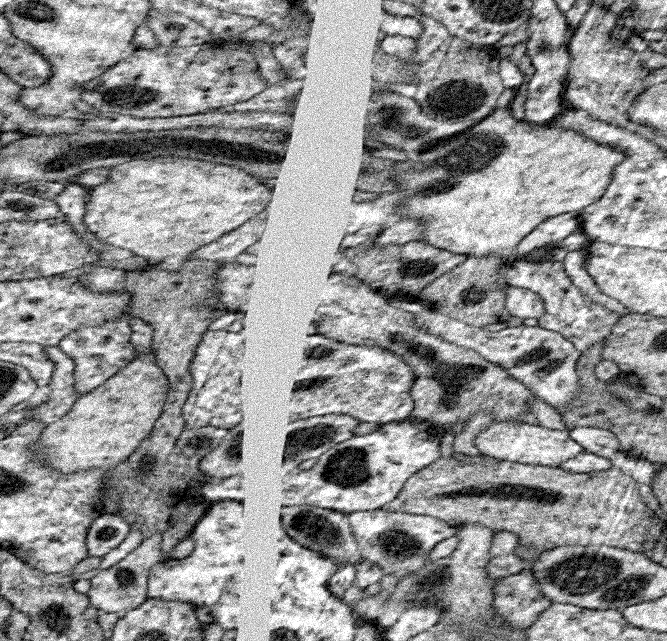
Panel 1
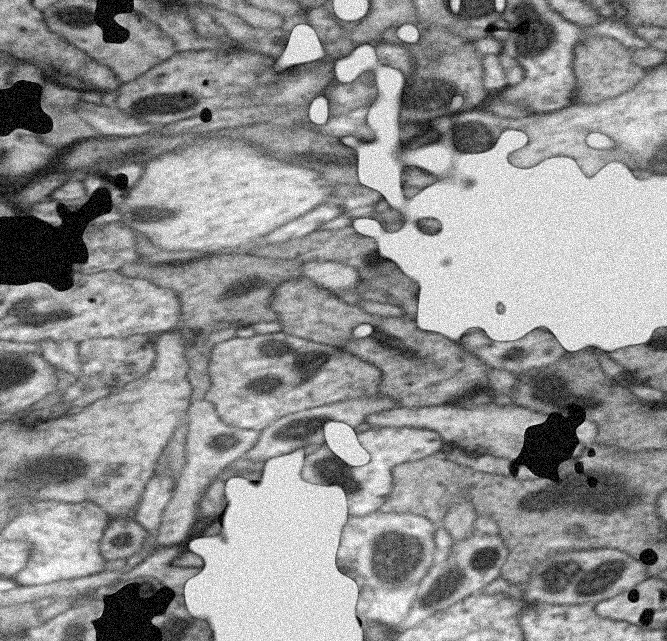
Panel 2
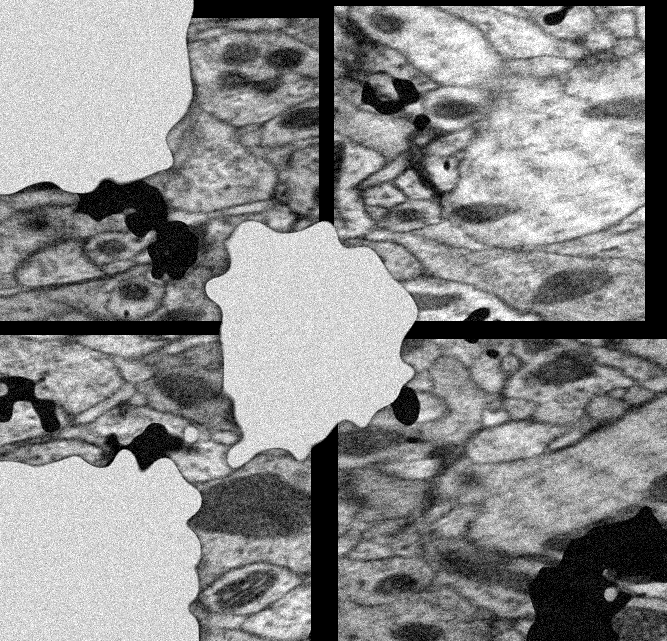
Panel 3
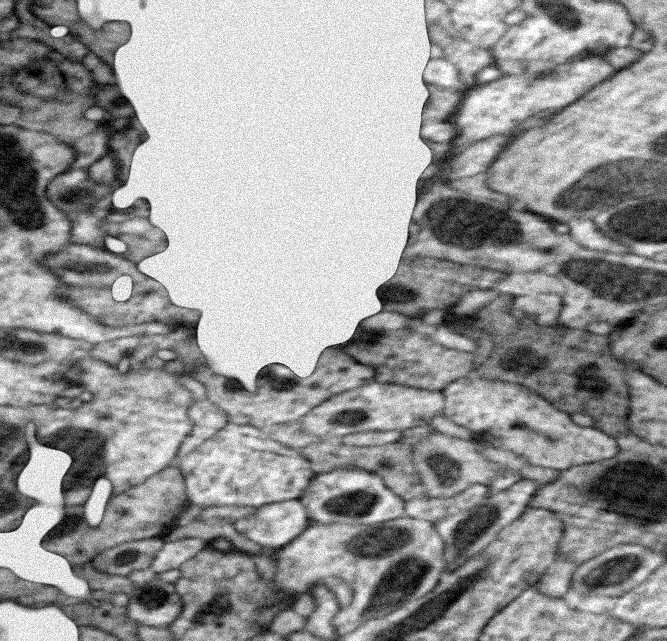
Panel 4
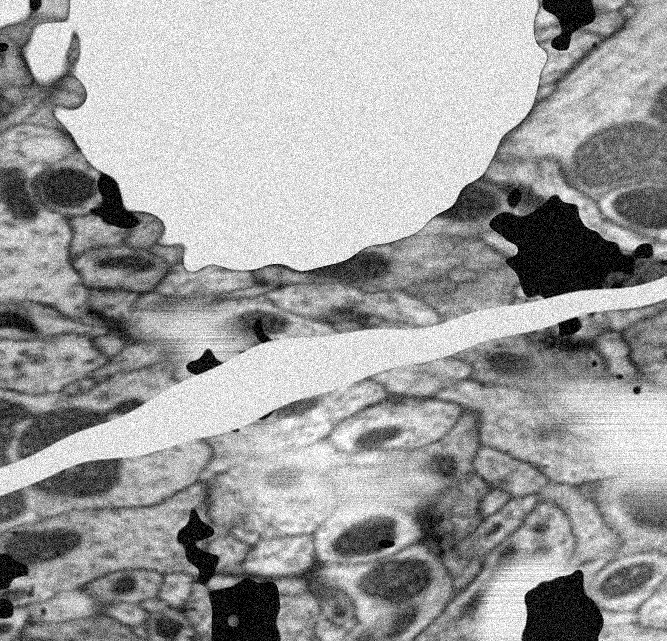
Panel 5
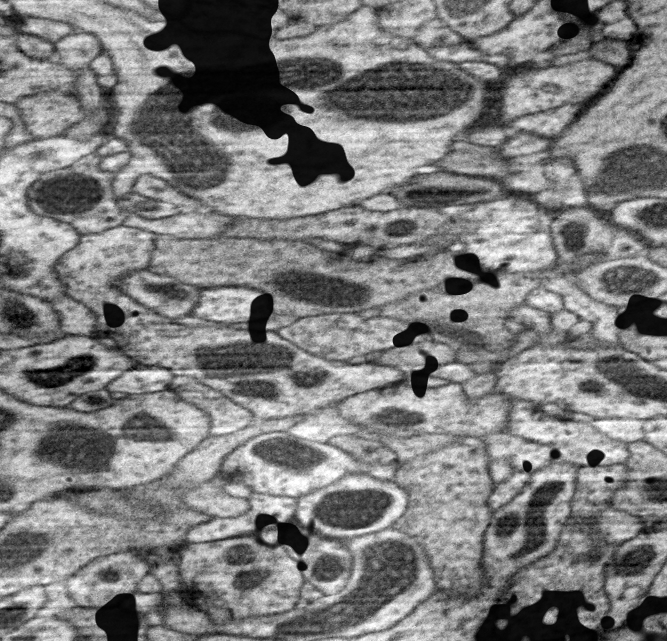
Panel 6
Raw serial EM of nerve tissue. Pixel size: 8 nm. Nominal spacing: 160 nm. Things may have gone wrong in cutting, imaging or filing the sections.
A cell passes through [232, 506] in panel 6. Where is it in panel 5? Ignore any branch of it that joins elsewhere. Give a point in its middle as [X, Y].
[226, 554]

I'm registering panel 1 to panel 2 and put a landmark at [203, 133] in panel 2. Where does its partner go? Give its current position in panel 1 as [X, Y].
[172, 128]

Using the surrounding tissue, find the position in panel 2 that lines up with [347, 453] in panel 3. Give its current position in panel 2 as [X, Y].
[343, 114]

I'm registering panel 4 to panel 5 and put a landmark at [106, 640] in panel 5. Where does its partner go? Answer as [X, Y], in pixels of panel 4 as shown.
[101, 624]

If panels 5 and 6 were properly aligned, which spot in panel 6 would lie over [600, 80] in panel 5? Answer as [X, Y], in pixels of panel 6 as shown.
[610, 109]

